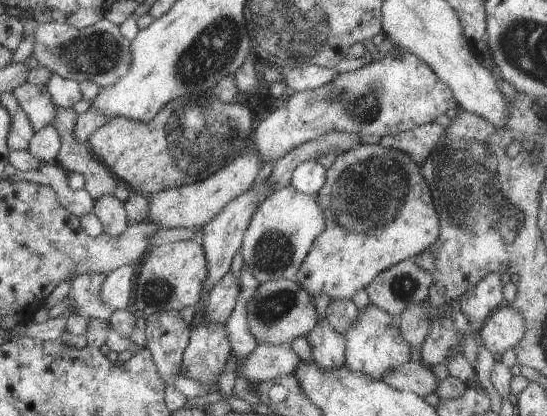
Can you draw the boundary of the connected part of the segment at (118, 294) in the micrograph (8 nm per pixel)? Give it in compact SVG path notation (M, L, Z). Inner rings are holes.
M136 261L117 267L109 271L102 281L100 297L111 310L123 310L130 305L139 265L140 262Z

